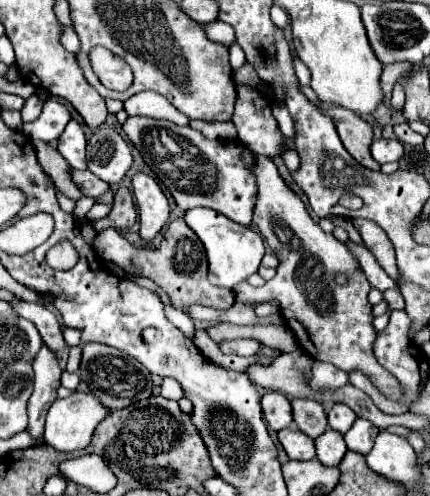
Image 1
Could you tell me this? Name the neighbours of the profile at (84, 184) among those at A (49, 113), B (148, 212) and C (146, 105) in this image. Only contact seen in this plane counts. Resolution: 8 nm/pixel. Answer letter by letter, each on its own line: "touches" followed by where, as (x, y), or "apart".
A: apart
B: apart
C: apart

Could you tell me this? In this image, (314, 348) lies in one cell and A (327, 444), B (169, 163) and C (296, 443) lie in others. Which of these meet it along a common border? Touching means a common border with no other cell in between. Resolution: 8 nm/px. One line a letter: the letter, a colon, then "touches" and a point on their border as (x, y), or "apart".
A: apart
B: touches (257, 188)
C: apart

